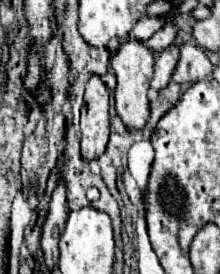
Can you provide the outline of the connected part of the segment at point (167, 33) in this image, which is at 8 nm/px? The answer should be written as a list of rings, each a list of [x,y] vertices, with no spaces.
[[[169,23],[169,25],[161,27],[149,41],[145,41],[145,45],[151,47],[153,53],[159,53],[159,51],[167,49],[173,43],[173,39],[175,39],[175,27],[173,27],[173,23]]]

